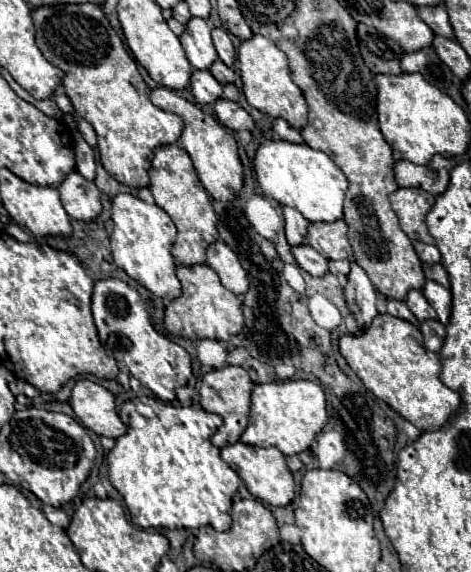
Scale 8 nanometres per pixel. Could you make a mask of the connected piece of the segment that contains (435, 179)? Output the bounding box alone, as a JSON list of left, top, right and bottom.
[394,154,452,196]

